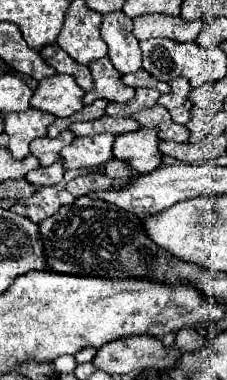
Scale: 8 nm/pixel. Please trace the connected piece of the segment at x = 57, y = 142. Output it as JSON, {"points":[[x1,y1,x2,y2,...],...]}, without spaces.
{"points":[[64,130,64,132,62,132,60,136,56,136,56,138,48,138,48,136,36,138,36,140,30,142,30,152,40,160,42,166,50,166,52,162,58,160,60,150,62,150,64,146,68,146,72,140,74,140,74,134,72,134,70,130]]}

